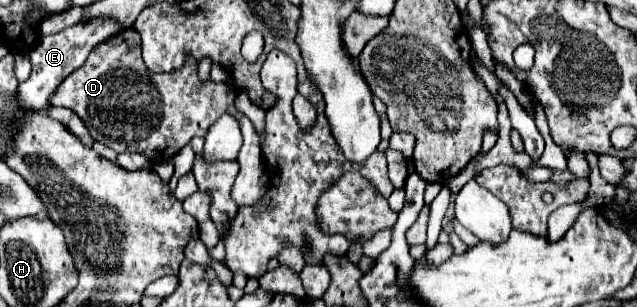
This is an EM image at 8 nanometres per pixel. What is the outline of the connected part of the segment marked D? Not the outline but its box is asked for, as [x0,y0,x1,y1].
[51,29,237,163]

